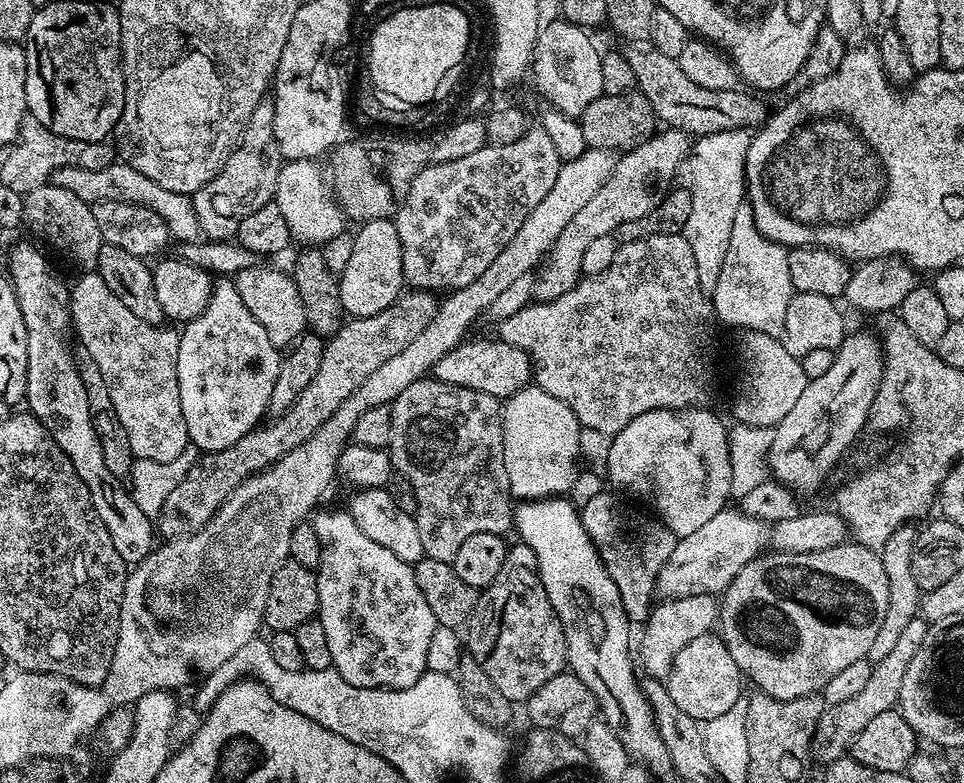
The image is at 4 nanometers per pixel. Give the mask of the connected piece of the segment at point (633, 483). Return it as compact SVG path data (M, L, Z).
M704 406L695 408L659 408L646 414L638 414L638 418L634 418L634 422L629 422L627 426L622 426L622 430L611 437L612 445L608 451L608 462L606 465L608 480L613 484L611 487L613 489L621 488L621 490L616 490L619 490L621 493L629 492L630 495L637 496L642 503L649 504L653 508L651 511L655 513L660 523L666 525L678 538L686 534L694 534L694 530L700 529L705 522L710 522L710 518L714 518L714 514L725 511L727 504L724 503L730 500L732 496L732 491L730 490L730 450L728 449L729 429L727 427L724 428L723 422L714 413L708 411L712 410Z

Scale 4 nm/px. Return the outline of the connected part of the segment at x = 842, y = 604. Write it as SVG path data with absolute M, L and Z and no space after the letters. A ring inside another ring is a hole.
M845 542L830 550L818 550L810 554L781 554L775 550L768 553L769 556L767 554L755 556L746 566L742 566L742 570L738 570L730 586L724 589L719 597L718 635L726 642L726 650L730 650L734 662L738 662L741 677L748 679L749 676L756 683L755 687L768 696L779 700L793 700L823 693L826 682L830 682L834 674L867 657L870 645L878 634L878 626L882 626L882 618L886 618L886 606L890 602L890 586L886 586L886 570L880 561L880 553L855 542Z

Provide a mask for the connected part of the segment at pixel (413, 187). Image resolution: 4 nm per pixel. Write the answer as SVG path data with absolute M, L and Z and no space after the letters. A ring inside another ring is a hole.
M539 126L529 127L510 146L488 144L482 150L474 150L468 160L442 160L429 163L410 182L410 194L397 210L394 223L402 246L402 270L404 283L409 289L433 294L451 294L458 288L470 286L474 278L486 274L486 266L506 250L506 242L518 234L518 229L530 210L546 198L558 178L561 166L558 150L550 142L550 134Z

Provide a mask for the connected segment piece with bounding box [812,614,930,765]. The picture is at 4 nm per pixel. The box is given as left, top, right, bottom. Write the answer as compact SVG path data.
M918 614L905 626L896 645L886 653L886 658L873 663L872 673L864 688L854 698L849 698L846 702L829 704L825 707L822 718L818 718L818 726L814 730L814 738L812 739L812 756L815 759L824 760L825 765L830 765L838 762L838 758L849 755L852 751L854 738L858 738L858 733L876 715L883 714L884 711L899 705L902 678L906 675L906 669L909 668L910 661L914 659L914 654L918 654L918 650L926 643L929 636L929 621Z

